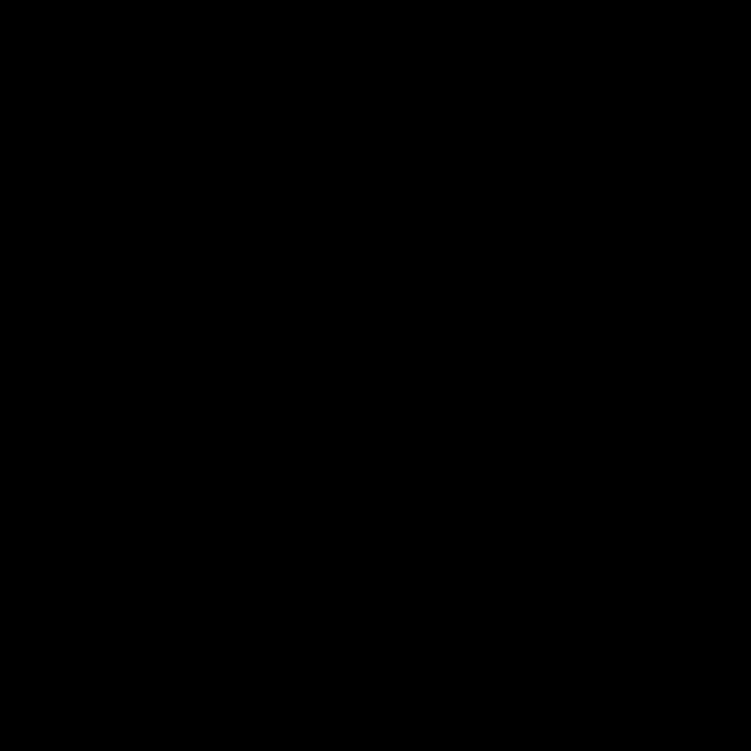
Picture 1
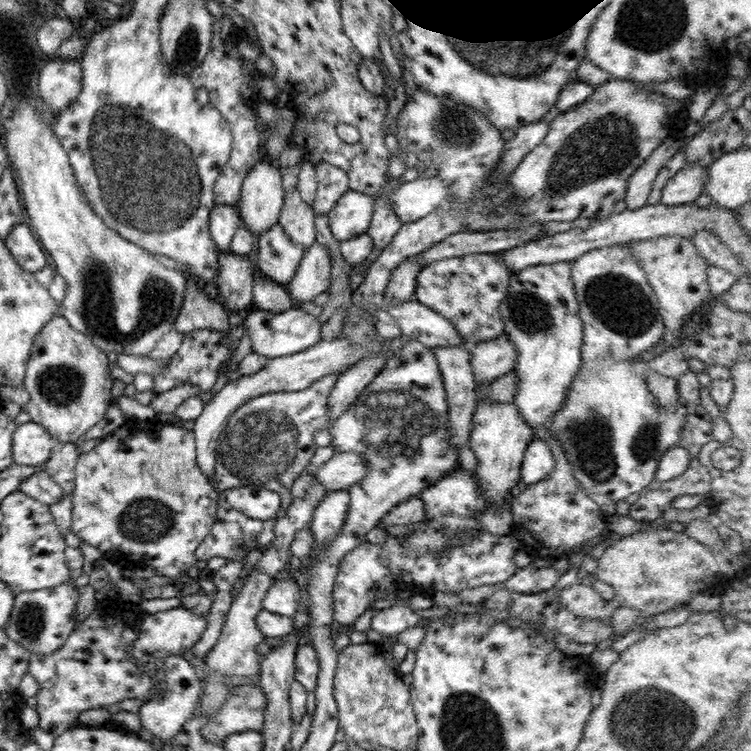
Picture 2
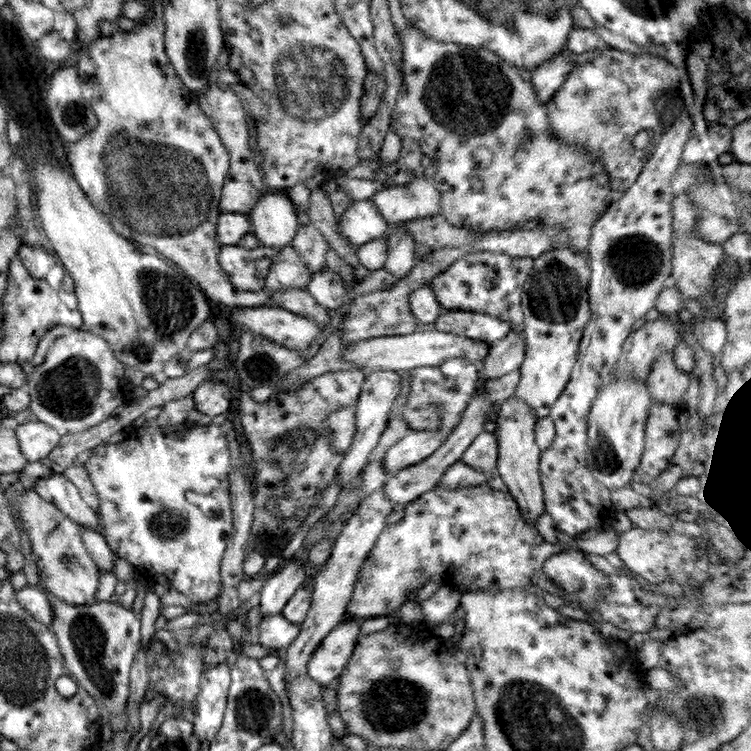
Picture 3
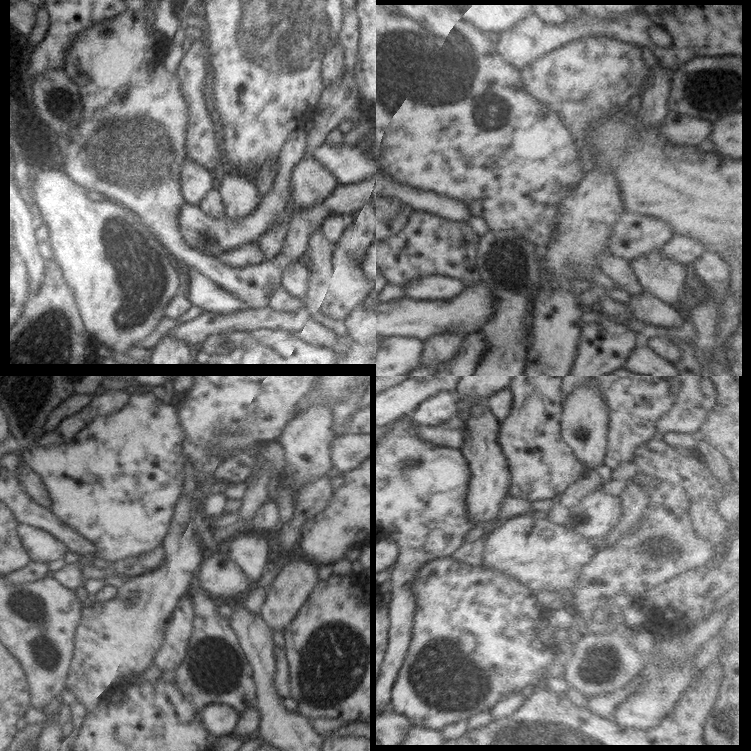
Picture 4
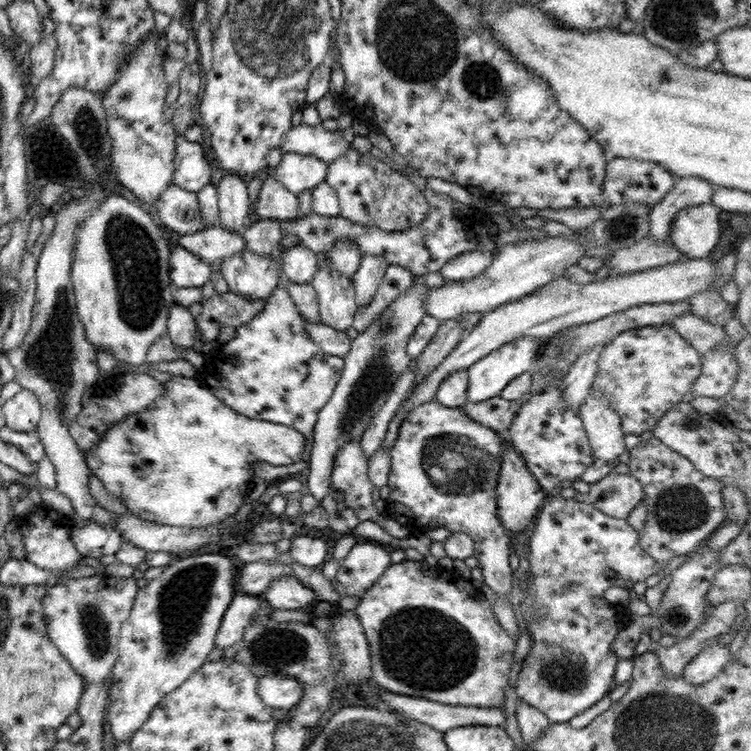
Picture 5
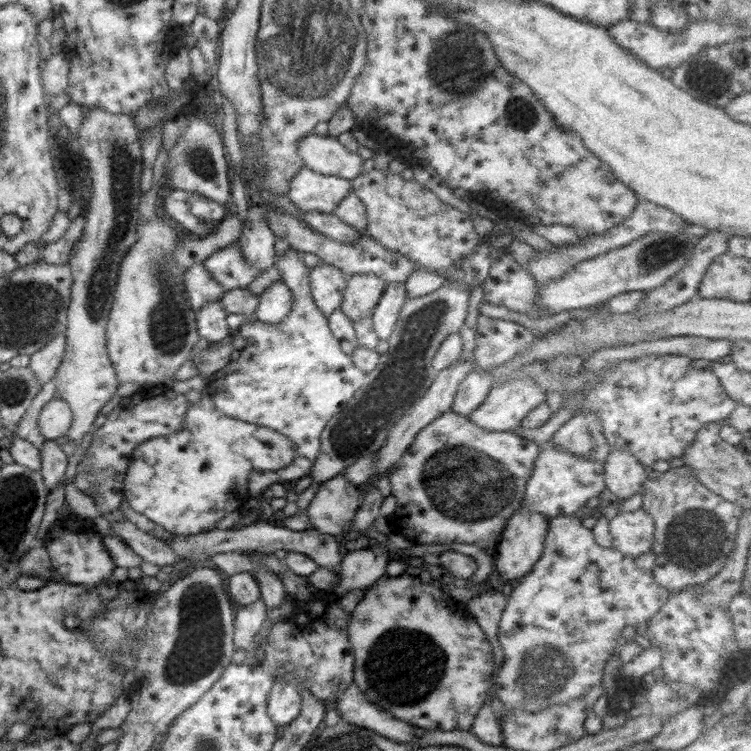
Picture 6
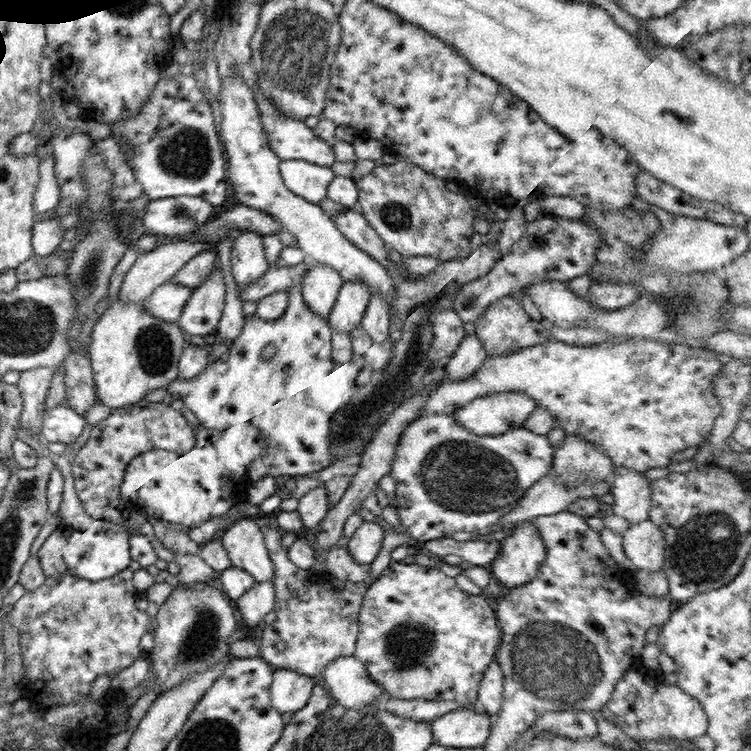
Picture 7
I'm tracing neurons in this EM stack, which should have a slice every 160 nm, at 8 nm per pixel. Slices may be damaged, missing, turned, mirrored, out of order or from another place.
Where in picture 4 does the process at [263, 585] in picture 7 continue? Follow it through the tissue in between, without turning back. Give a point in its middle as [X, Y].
[177, 633]

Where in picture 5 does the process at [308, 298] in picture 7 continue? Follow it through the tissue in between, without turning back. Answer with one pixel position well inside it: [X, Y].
[299, 265]

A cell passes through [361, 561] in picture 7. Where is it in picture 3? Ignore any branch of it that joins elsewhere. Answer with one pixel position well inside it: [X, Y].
[332, 654]

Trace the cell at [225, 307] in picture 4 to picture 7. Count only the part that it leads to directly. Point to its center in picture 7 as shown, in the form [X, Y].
[164, 302]

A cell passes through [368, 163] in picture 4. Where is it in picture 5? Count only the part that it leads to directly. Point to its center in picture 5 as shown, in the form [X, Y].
[318, 142]

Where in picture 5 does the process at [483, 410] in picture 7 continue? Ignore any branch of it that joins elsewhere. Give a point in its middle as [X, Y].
[487, 378]

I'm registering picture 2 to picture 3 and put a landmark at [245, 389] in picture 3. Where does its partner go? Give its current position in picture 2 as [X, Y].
[219, 389]

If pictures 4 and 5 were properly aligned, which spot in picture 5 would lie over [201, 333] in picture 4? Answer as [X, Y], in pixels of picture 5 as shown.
[210, 320]

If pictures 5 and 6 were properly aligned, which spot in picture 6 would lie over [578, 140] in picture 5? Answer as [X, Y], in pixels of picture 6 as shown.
[614, 178]

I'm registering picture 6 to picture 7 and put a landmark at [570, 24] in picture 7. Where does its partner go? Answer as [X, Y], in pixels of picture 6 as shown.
[579, 38]

